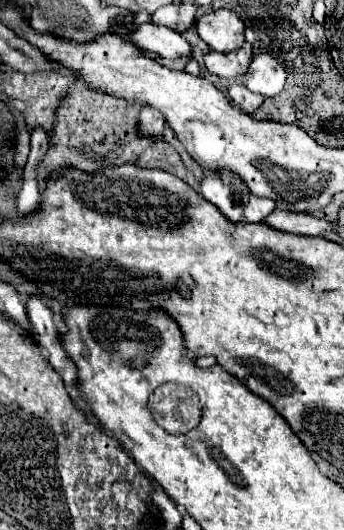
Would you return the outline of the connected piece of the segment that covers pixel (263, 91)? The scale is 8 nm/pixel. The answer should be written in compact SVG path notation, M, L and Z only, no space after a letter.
M261 54L251 62L245 86L255 94L271 98L283 90L285 76L287 76L285 70L277 64L275 58L271 58L269 54Z

